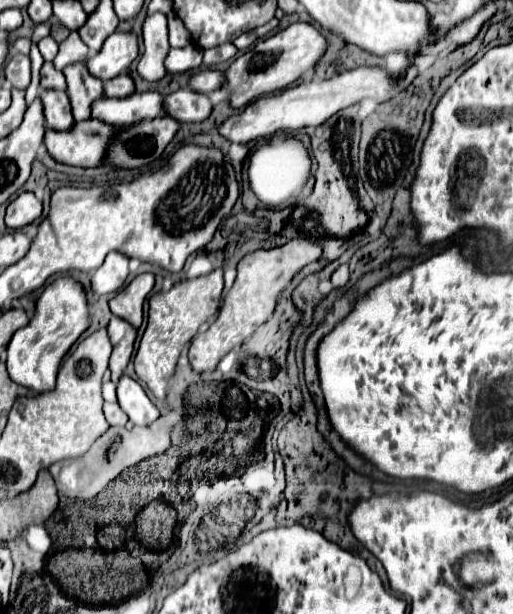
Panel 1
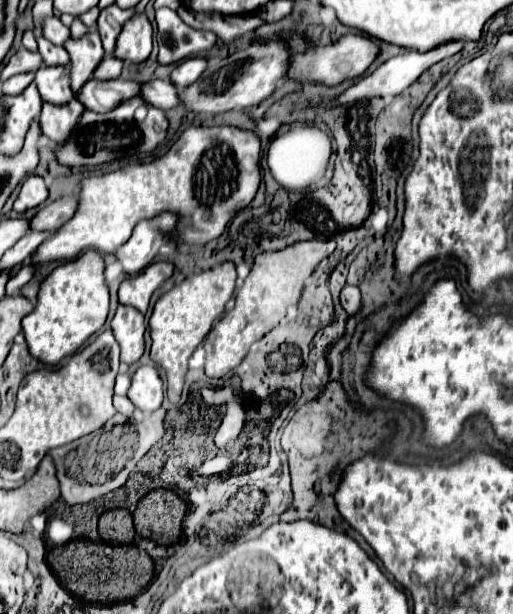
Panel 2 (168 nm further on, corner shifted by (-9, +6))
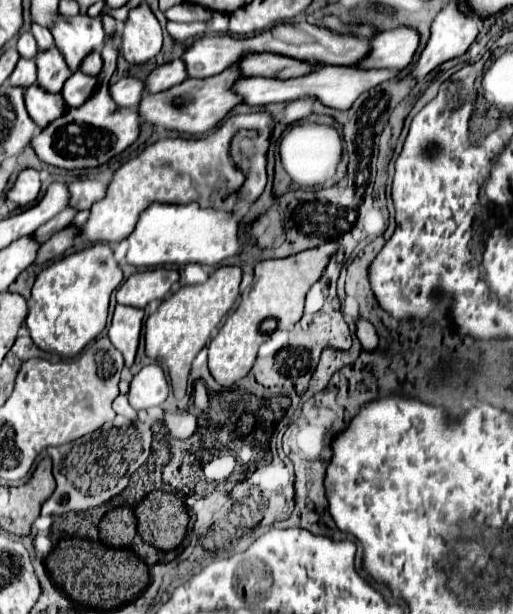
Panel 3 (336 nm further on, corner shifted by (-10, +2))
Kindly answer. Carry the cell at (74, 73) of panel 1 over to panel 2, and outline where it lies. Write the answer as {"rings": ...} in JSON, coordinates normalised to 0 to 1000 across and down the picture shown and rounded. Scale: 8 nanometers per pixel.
{"rings":[[[175,49],[160,62],[133,62],[125,78],[136,88],[140,147],[152,150],[160,143],[160,137],[179,127],[183,111],[195,104],[199,91],[203,91],[191,49]]]}

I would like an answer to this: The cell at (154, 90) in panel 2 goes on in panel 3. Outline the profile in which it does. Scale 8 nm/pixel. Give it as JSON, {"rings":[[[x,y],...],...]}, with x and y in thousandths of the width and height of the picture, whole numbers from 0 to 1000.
{"rings":[[[236,127],[216,140],[216,156],[236,176],[267,176],[279,153],[279,130],[271,127]]]}

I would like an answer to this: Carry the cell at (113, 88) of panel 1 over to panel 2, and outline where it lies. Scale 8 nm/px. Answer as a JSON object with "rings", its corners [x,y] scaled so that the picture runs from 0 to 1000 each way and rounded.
{"rings":[[[203,91],[199,101],[187,107],[183,114],[183,127],[187,130],[214,130],[214,127],[230,127],[238,117],[238,98],[230,98],[226,91]]]}

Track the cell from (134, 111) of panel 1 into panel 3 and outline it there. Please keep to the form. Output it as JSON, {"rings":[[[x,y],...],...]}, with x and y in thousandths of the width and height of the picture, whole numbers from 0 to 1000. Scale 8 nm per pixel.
{"rings":[[[150,117],[150,121],[138,121],[138,127],[127,134],[119,156],[138,176],[162,173],[162,166],[170,166],[170,160],[177,160],[177,153],[185,150],[185,140],[193,140],[193,130],[185,124]]]}

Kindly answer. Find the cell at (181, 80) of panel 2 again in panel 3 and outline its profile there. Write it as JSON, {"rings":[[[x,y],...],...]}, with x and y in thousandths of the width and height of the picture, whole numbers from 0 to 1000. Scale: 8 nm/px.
{"rings":[[[337,98],[329,104],[318,104],[310,111],[302,111],[290,127],[287,127],[287,150],[318,150],[329,147],[333,140],[345,140],[349,134],[361,134],[365,114],[357,107],[357,98]]]}

